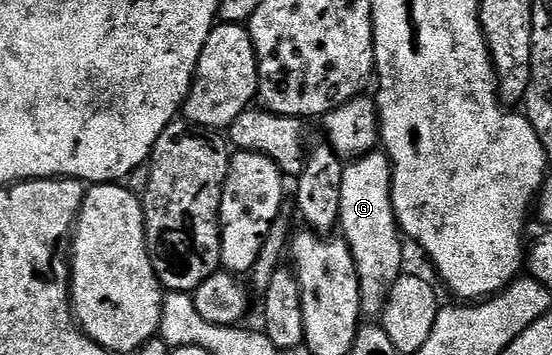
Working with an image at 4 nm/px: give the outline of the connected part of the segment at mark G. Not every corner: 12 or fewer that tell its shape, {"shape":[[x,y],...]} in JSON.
{"shape":[[381,151],[343,170],[339,229],[360,312],[378,318],[404,272]]}

